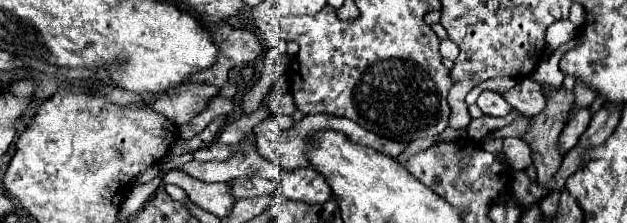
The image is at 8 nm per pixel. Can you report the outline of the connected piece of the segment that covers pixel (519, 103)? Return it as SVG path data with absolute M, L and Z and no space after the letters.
M529 77L521 79L515 87L511 87L507 93L503 93L503 97L515 111L525 113L525 115L537 115L545 107L541 85Z

